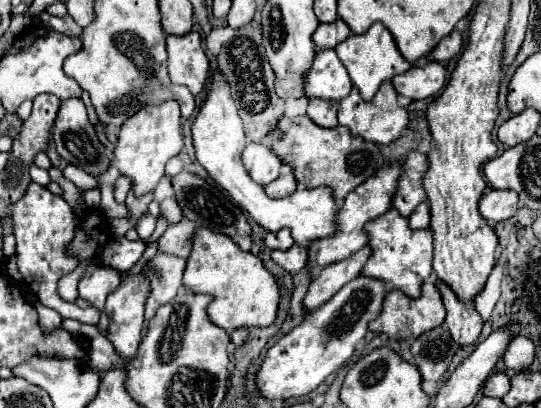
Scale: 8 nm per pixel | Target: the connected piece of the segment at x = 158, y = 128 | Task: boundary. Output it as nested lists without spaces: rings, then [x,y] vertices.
[[[168,100],[160,106],[144,106],[136,112],[128,122],[122,124],[118,142],[114,148],[114,158],[110,166],[114,166],[122,176],[130,178],[134,196],[144,196],[154,192],[158,182],[164,176],[166,162],[176,156],[184,146],[182,132],[180,132],[180,106],[176,100]]]

